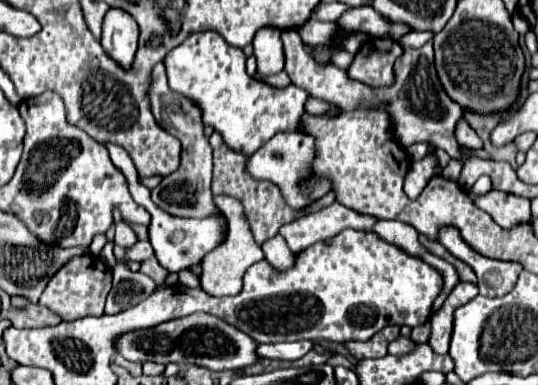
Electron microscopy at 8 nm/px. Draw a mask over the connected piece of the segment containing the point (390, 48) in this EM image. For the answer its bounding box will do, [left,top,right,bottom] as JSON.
[348,39,402,85]

